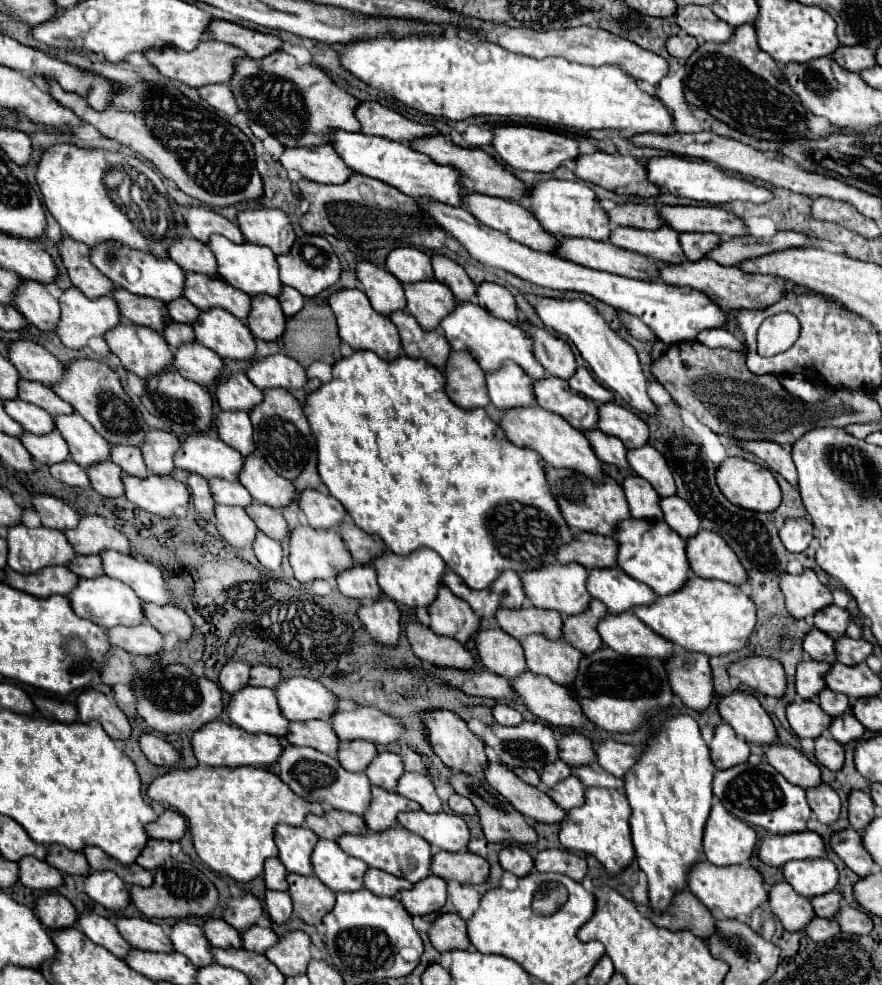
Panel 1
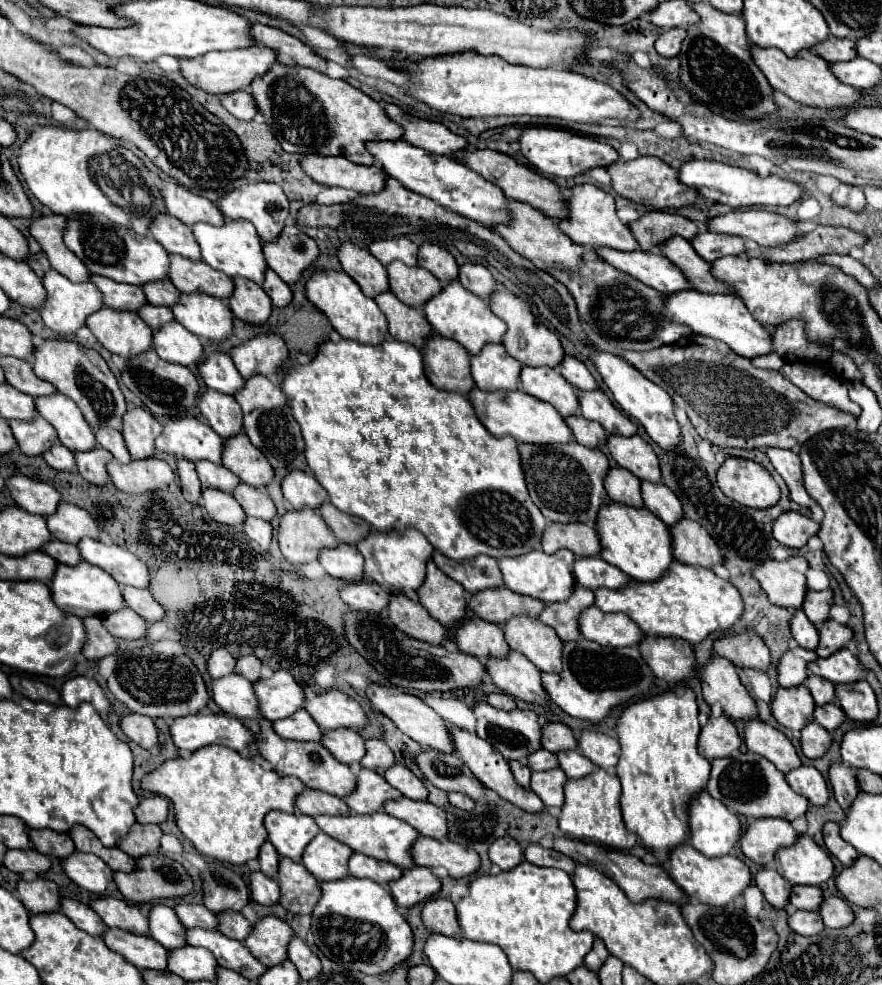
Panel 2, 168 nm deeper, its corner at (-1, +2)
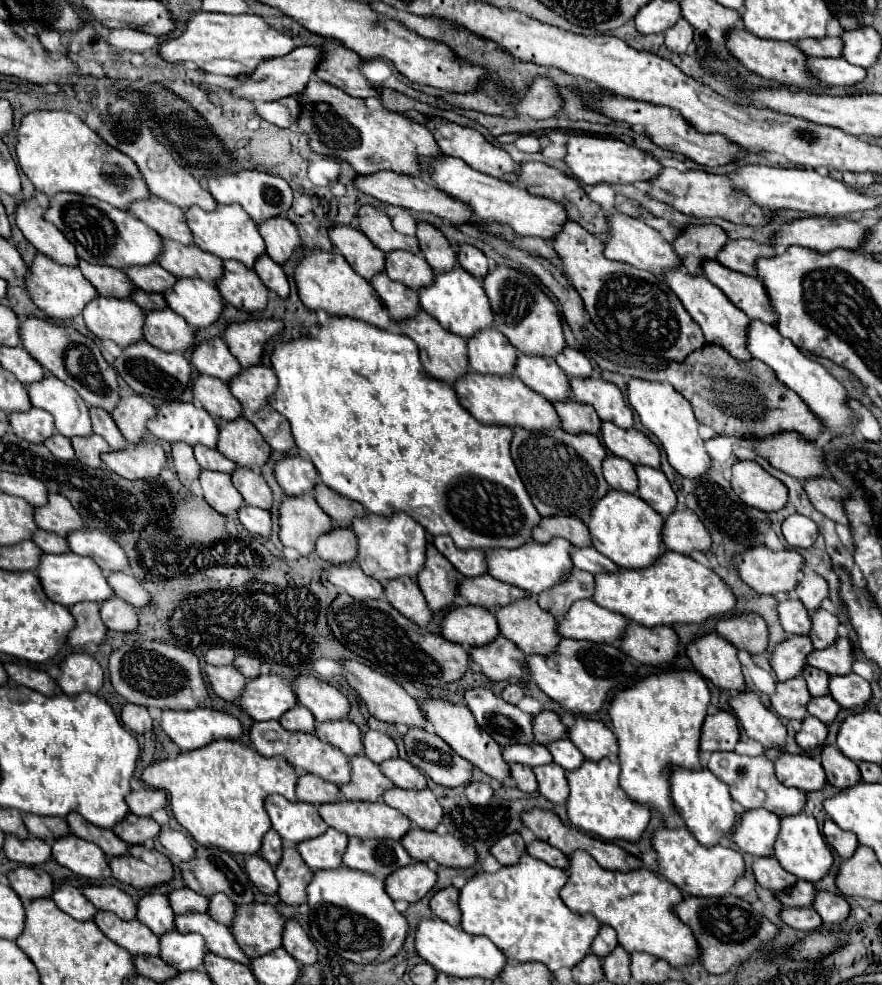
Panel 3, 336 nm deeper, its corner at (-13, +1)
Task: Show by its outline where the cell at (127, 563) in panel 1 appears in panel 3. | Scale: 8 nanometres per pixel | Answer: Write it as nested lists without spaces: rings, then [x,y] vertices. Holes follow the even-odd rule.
[[[74,531],[68,535],[68,545],[70,551],[76,555],[84,555],[94,559],[104,573],[114,573],[114,571],[130,571],[130,559],[126,557],[124,549],[104,535],[102,531]]]

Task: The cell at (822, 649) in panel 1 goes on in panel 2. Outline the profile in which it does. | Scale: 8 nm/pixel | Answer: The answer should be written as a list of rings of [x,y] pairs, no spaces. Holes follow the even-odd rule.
[[[798,608],[798,610],[792,614],[790,632],[792,632],[794,640],[796,640],[802,648],[806,648],[806,650],[816,650],[818,630],[816,630],[814,624],[804,616],[804,610],[802,610],[802,608]]]

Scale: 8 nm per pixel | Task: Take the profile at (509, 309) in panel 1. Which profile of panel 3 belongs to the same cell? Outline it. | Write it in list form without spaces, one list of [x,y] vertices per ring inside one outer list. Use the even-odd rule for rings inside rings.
[[[460,245],[460,251],[458,251],[458,263],[460,267],[464,267],[470,275],[474,275],[476,279],[484,279],[490,271],[488,267],[488,259],[486,255],[472,247],[472,245]]]

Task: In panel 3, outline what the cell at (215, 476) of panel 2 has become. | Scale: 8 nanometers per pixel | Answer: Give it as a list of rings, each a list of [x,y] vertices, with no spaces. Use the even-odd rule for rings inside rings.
[[[196,445],[194,455],[196,455],[196,461],[200,463],[202,469],[220,471],[220,473],[226,473],[226,475],[232,475],[236,471],[236,463],[228,461],[222,453],[218,453],[214,449],[204,449],[204,445]]]

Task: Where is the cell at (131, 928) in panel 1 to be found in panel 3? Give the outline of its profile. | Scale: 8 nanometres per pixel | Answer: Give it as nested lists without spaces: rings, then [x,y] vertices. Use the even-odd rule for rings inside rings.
[[[98,885],[98,887],[86,887],[84,895],[94,903],[100,911],[112,911],[124,921],[136,919],[136,901],[112,885]]]

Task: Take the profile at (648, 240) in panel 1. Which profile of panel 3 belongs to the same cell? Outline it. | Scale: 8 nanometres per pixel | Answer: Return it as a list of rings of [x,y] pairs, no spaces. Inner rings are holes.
[[[714,259],[702,263],[702,271],[708,281],[712,281],[738,309],[742,309],[750,319],[760,319],[774,325],[776,315],[772,311],[770,299],[762,281],[746,273],[730,271]]]

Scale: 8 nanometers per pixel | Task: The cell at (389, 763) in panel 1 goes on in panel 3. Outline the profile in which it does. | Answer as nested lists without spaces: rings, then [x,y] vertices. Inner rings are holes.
[[[368,731],[364,735],[364,753],[368,755],[368,759],[372,759],[374,763],[384,763],[388,759],[396,759],[398,757],[398,747],[396,743],[378,731]]]

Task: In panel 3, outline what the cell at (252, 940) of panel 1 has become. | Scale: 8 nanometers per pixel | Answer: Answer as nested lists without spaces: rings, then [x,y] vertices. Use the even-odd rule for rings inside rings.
[[[218,893],[218,895],[214,895],[214,897],[210,899],[208,915],[210,915],[214,921],[230,927],[232,921],[234,921],[234,917],[236,917],[236,905],[234,905],[226,895],[220,895],[220,893]]]

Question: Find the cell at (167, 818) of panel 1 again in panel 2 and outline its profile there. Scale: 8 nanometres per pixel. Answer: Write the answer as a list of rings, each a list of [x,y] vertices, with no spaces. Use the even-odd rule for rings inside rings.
[[[146,796],[134,808],[134,816],[140,824],[162,824],[168,816],[168,802],[162,796]]]

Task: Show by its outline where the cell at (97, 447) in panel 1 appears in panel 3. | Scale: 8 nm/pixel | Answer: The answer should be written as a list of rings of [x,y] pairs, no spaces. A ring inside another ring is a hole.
[[[48,373],[42,383],[28,387],[28,395],[34,407],[54,415],[56,431],[60,435],[72,439],[72,437],[90,437],[94,433],[88,405],[64,381],[50,377]]]

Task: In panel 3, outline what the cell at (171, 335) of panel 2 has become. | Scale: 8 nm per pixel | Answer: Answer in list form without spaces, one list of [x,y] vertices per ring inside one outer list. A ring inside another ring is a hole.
[[[172,309],[146,315],[144,339],[162,351],[176,353],[186,353],[196,345],[194,329]]]

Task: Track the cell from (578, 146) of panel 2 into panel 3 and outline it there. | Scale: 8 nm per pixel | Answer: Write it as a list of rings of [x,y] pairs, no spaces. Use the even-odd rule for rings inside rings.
[[[570,133],[566,141],[566,155],[562,159],[570,173],[584,185],[598,185],[598,183],[640,183],[656,177],[660,173],[660,165],[654,157],[640,151],[634,145],[626,145],[620,139],[612,137],[596,137],[596,135],[576,135]]]

